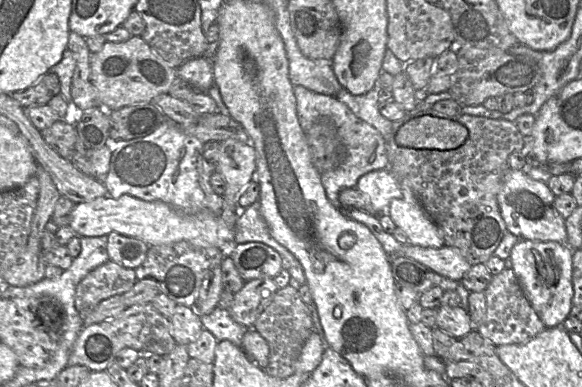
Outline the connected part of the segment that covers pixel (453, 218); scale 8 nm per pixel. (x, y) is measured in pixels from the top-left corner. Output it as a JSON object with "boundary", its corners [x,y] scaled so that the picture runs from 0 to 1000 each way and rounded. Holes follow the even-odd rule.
{"boundary":[[[744,282],[698,289],[696,300],[674,320],[674,336],[665,362],[663,385],[668,413],[667,434],[686,465],[687,478],[699,478],[706,486],[735,558],[759,599],[765,636],[785,641],[808,685],[821,680],[833,682],[837,672],[849,659],[849,649],[871,597],[868,571],[861,558],[856,504],[863,486],[866,452],[876,434],[873,406],[880,393],[895,390],[899,385],[902,375],[900,351],[880,313],[842,307],[802,295],[771,300]],[[727,300],[782,313],[802,331],[804,354],[792,377],[771,388],[715,385],[686,377],[679,367],[679,346],[684,341],[686,331],[701,313]]]}

